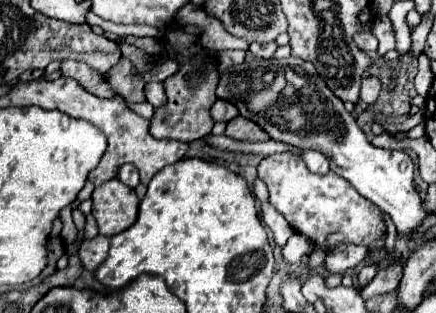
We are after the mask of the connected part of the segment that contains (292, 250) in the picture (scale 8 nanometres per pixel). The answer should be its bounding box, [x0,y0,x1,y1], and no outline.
[282,234,313,264]

